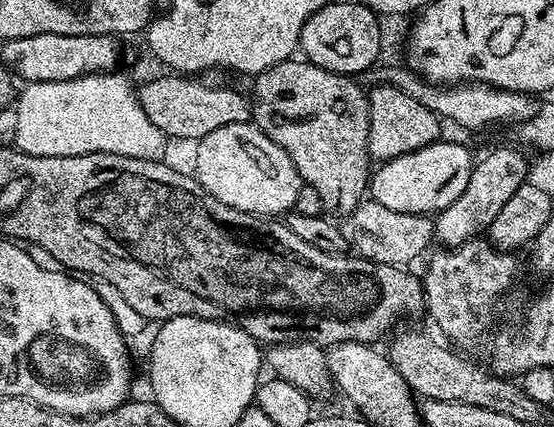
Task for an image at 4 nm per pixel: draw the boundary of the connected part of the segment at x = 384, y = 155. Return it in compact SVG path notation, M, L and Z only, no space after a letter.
M378 85L369 90L368 96L368 151L375 162L391 161L420 147L428 147L443 136L443 122L439 116L410 95L398 91L396 87Z

